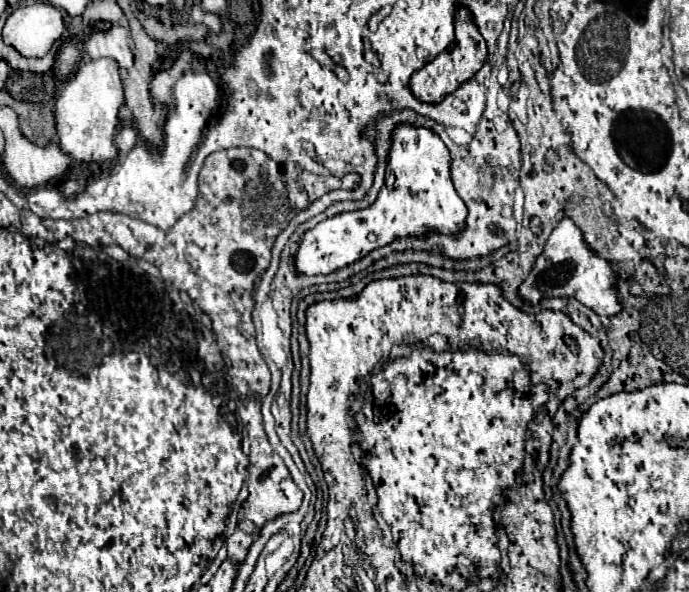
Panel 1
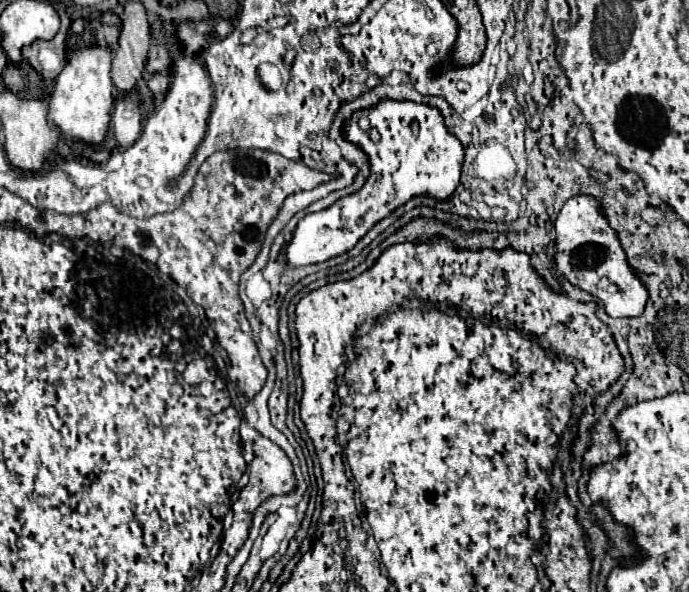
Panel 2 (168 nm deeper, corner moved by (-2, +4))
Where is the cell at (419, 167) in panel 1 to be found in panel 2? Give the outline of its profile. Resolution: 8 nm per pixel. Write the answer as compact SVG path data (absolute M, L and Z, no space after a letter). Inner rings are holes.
M383 99L375 107L357 113L357 117L361 115L365 115L371 125L377 127L381 141L373 143L371 139L367 139L367 133L359 129L359 119L347 121L345 139L357 143L369 155L371 175L361 191L335 201L331 207L319 213L309 213L297 223L293 239L287 245L289 265L313 265L343 255L353 249L375 223L389 217L399 205L405 205L417 195L447 201L453 197L459 185L463 147L445 129L443 117L437 109L413 101Z

